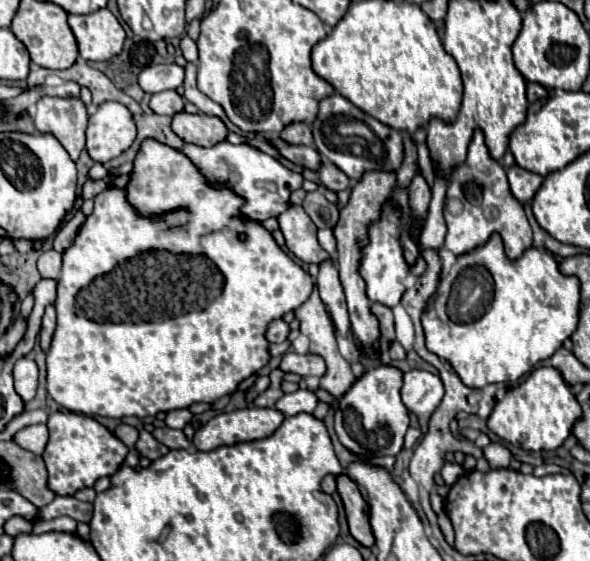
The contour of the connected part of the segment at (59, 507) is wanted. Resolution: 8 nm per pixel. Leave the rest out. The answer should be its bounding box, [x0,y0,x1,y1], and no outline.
[40,497,92,523]

